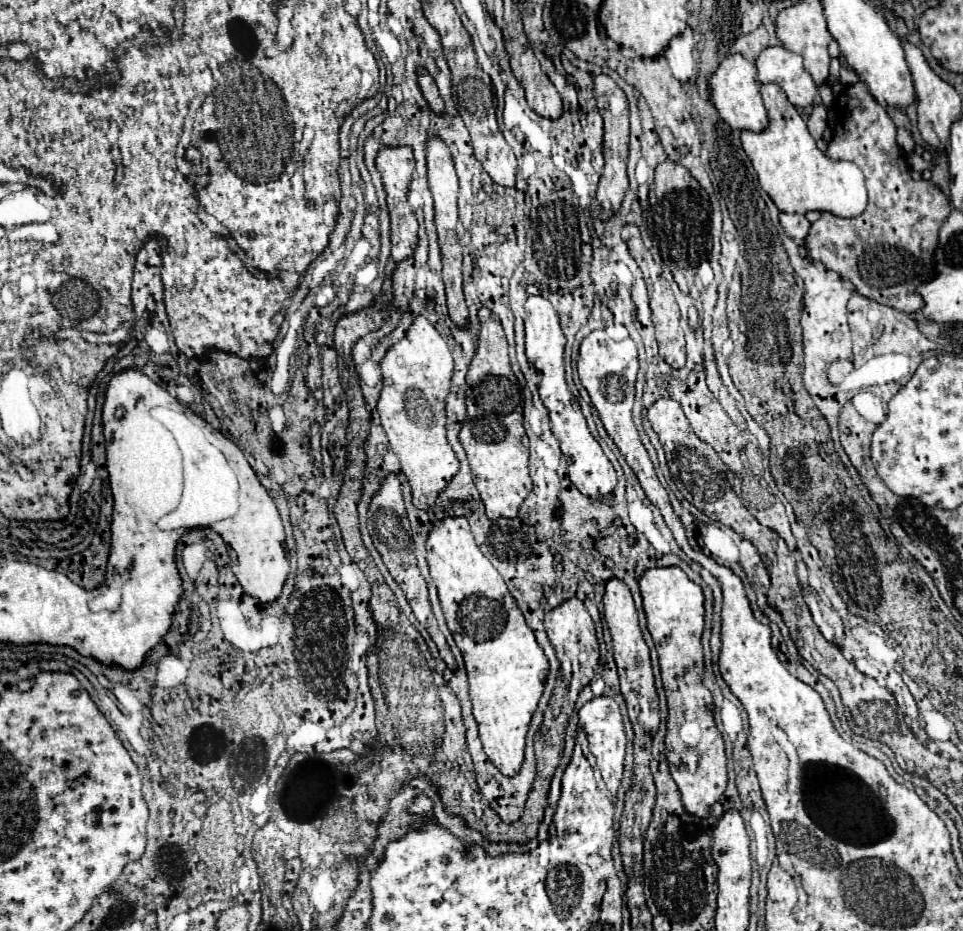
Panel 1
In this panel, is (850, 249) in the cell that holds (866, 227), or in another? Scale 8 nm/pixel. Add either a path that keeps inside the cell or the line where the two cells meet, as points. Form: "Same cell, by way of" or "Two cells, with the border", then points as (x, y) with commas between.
Same cell, by way of (861, 243)

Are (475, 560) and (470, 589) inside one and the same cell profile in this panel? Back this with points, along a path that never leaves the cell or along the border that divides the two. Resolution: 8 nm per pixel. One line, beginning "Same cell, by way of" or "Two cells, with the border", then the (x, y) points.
Same cell, by way of (478, 575)

